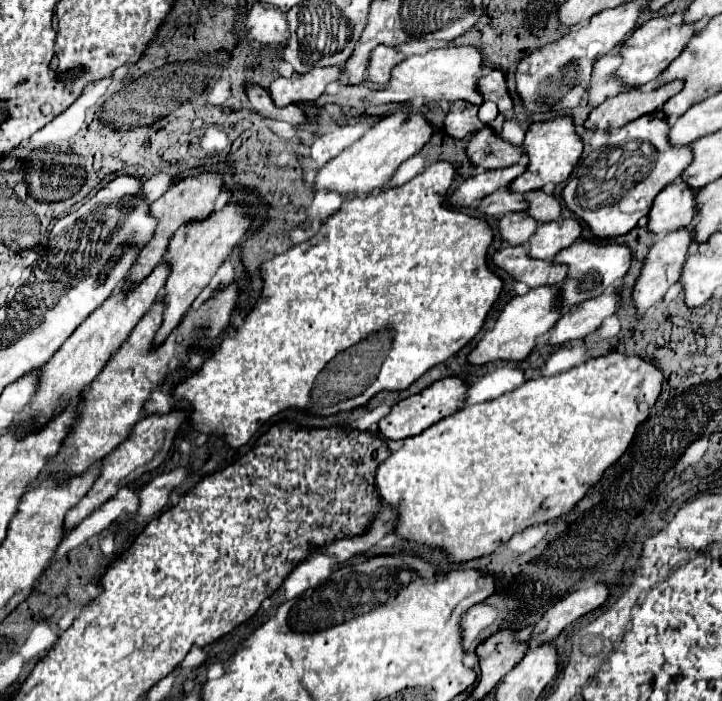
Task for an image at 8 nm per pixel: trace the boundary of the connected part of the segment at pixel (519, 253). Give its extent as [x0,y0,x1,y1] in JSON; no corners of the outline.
[493,245,567,287]

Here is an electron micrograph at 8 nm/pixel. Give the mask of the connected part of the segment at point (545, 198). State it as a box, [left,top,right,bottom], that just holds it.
[525,189,563,223]

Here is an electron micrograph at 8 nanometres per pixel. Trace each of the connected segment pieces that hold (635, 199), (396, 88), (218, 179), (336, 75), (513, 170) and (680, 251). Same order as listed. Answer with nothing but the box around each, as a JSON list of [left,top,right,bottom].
[[563,113,691,239],[369,47,483,105],[129,171,225,279],[269,67,343,107],[449,165,525,207],[633,227,695,315]]

